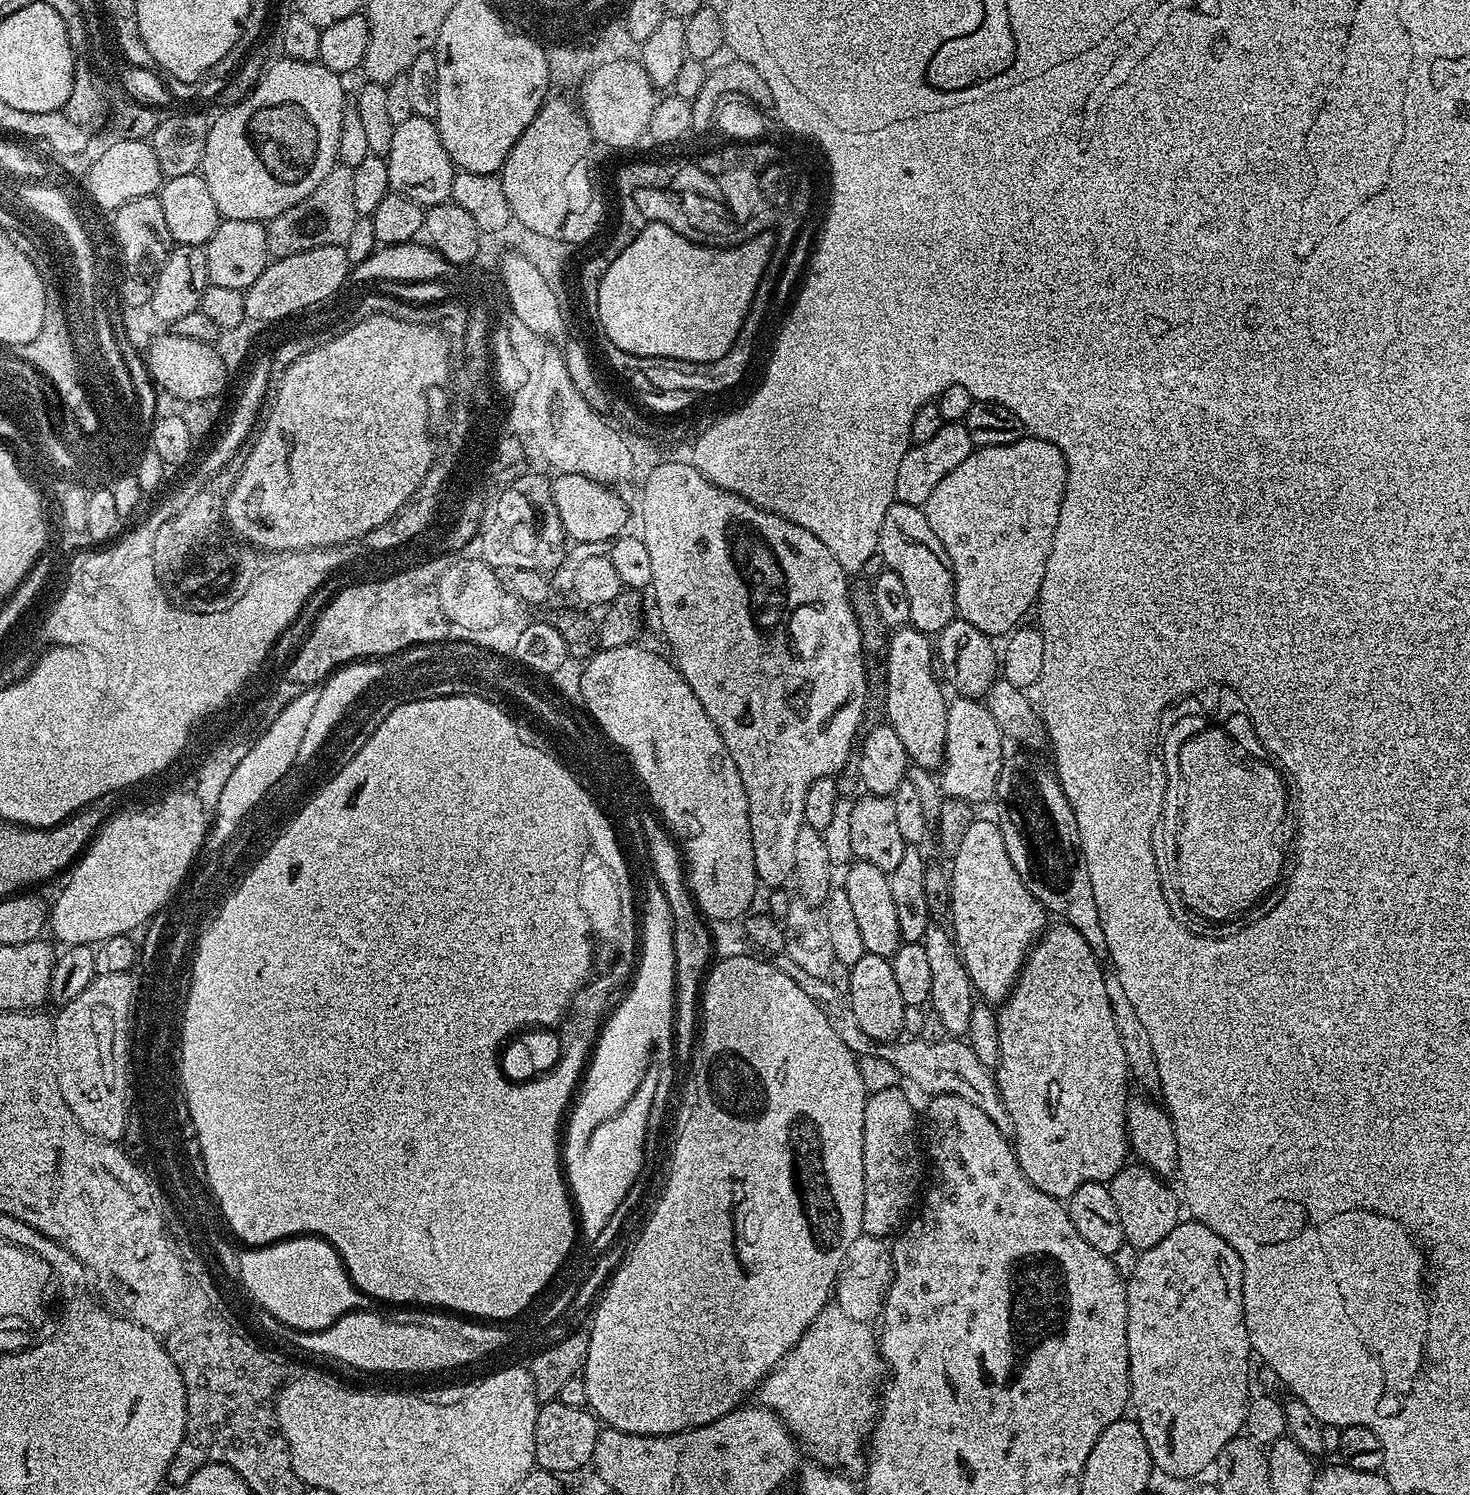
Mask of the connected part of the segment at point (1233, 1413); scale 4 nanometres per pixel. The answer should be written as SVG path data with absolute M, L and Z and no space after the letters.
M1173 1234L1162 1238L1162 1242L1158 1242L1158 1246L1153 1248L1145 1248L1138 1258L1138 1266L1134 1266L1134 1274L1127 1277L1126 1287L1128 1290L1128 1321L1126 1322L1126 1342L1128 1343L1128 1386L1130 1389L1130 1408L1134 1413L1134 1419L1140 1425L1142 1430L1142 1438L1146 1438L1146 1446L1148 1453L1152 1459L1153 1465L1157 1469L1160 1468L1168 1476L1196 1476L1204 1467L1211 1465L1215 1461L1216 1456L1222 1450L1222 1446L1226 1446L1226 1442L1230 1442L1235 1436L1241 1435L1244 1426L1244 1412L1248 1408L1250 1399L1250 1391L1248 1392L1248 1356L1253 1355L1252 1343L1248 1340L1248 1331L1246 1330L1246 1322L1244 1321L1244 1271L1242 1270L1242 1262L1239 1254L1231 1250L1223 1250L1224 1252L1200 1252L1200 1240L1196 1236L1180 1236L1181 1234Z

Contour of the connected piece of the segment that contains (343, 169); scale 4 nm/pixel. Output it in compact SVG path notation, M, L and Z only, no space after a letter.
M333 166L330 174L314 186L312 193L302 202L290 206L266 224L266 246L272 260L290 258L290 254L302 254L306 250L318 250L318 246L343 246L354 231L357 219L354 210L354 174L347 166Z

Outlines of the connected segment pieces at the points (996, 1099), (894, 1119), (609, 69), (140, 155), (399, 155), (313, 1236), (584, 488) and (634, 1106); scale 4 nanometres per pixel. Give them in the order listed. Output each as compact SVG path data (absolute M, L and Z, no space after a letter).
M900 1038L895 1042L884 1042L879 1045L879 1056L886 1058L890 1066L900 1071L905 1081L909 1080L916 1088L928 1092L933 1096L957 1096L966 1098L966 1102L978 1106L990 1122L998 1126L1003 1136L1011 1137L1013 1123L1006 1114L1006 1106L1000 1097L1000 1091L996 1085L996 1077L982 1062L978 1062L974 1050L960 1038L945 1038L938 1041L924 1041L919 1038Z
M899 1087L878 1090L868 1096L864 1106L862 1170L866 1194L862 1202L862 1226L867 1235L881 1238L891 1237L909 1219L920 1188L922 1148L916 1145L916 1112L907 1094L900 1091Z
M608 58L604 64L596 64L591 73L579 85L578 107L584 114L584 121L592 131L597 145L608 150L632 148L640 139L645 139L642 126L650 122L650 116L658 104L658 89L650 82L644 65L639 59L614 60Z
M120 138L113 144L101 147L99 154L93 159L92 169L86 179L88 192L92 195L91 203L97 209L115 210L126 202L143 196L155 196L162 187L162 177L158 158L154 158L154 150L148 140L129 140Z
M413 114L406 118L406 122L397 124L394 130L394 143L390 145L390 154L386 158L388 161L388 183L391 191L399 192L400 195L410 198L421 206L431 206L433 204L445 203L452 194L452 178L454 175L454 165L452 159L446 154L442 146L440 131L436 128L435 119L428 120L421 114Z
M294 1232L294 1236L283 1236L282 1242L274 1246L264 1244L254 1250L239 1249L240 1271L239 1279L244 1279L248 1292L269 1312L277 1316L284 1324L289 1324L292 1330L302 1332L318 1332L335 1324L341 1316L356 1310L358 1290L353 1290L352 1279L346 1270L346 1260L342 1262L342 1252L336 1248L332 1236L328 1232Z
M582 474L553 475L552 494L554 506L558 506L558 518L564 527L565 537L580 544L604 544L616 539L625 531L628 524L628 508L615 487L600 484L597 480L586 478Z
M655 1079L639 1085L630 1102L626 1102L614 1118L609 1118L608 1124L598 1126L591 1136L592 1144L588 1144L588 1152L584 1152L584 1160L580 1160L573 1172L567 1173L570 1195L579 1199L580 1211L584 1212L584 1228L591 1236L600 1232L600 1224L604 1224L612 1208L622 1208L624 1199L631 1194L644 1168L644 1139L648 1136L648 1115L656 1100L657 1086Z

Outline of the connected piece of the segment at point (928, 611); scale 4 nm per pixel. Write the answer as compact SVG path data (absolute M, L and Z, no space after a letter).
M894 502L882 518L882 530L878 534L878 556L884 559L883 567L902 578L910 602L908 624L917 633L939 634L952 620L957 619L956 575L952 560L946 554L938 534L930 530L930 522L924 509L912 512L914 506Z

